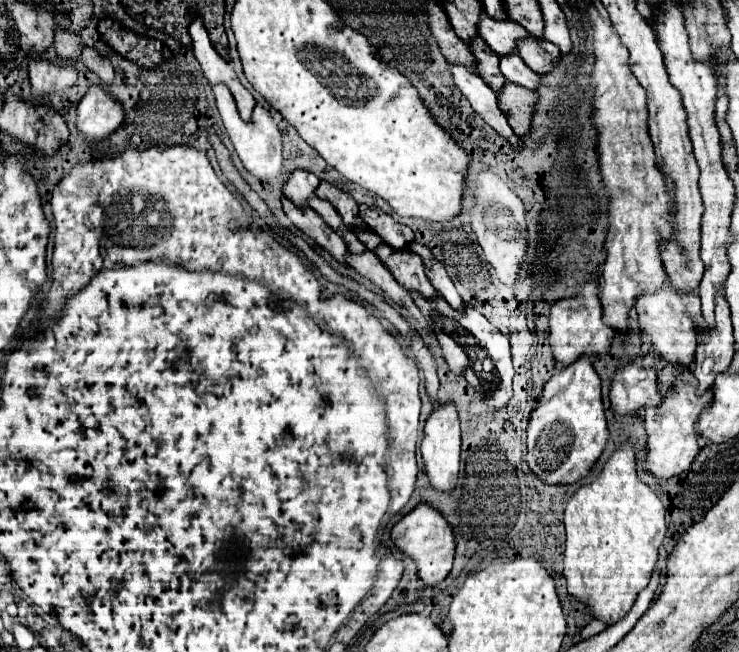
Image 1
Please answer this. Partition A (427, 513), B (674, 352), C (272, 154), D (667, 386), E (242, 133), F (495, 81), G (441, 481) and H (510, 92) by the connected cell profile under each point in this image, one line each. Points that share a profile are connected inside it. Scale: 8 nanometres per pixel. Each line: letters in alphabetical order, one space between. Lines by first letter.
A
B
C E
D
F
G
H

